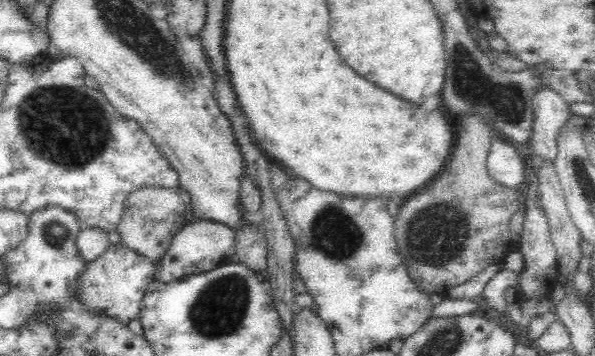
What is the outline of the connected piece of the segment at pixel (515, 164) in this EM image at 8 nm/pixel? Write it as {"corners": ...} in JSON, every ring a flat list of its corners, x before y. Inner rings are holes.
{"corners":[[496,136,493,141,491,150,487,157,487,168,493,180,498,184,503,184,512,190,518,192,521,196,520,190,521,185,525,183,525,158,521,154,517,153,517,149,507,143,507,139,503,136]]}

